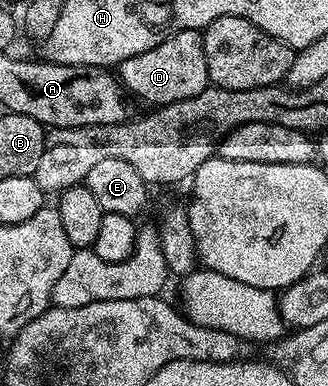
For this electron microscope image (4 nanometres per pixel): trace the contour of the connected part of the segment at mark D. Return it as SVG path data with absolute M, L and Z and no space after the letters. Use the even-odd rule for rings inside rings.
M184 29L163 39L163 43L151 47L151 51L143 51L143 55L131 55L131 59L116 66L115 73L125 86L126 93L138 102L146 101L149 107L170 105L179 99L191 99L211 85L207 75L207 55L203 55L203 39L196 29Z

